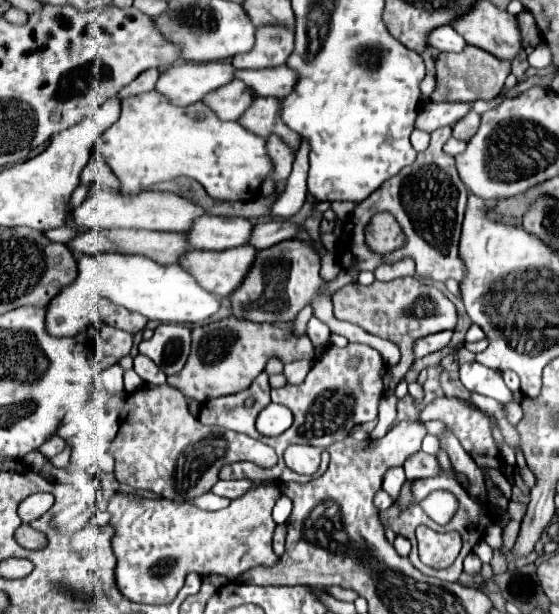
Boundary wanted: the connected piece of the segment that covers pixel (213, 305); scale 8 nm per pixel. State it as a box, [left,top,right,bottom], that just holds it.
[48,252,220,336]

